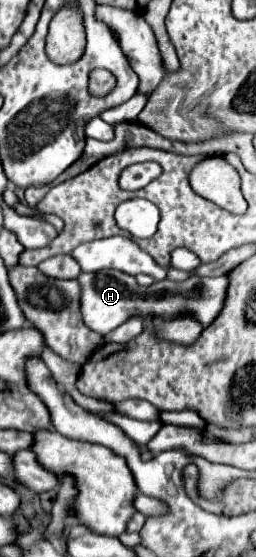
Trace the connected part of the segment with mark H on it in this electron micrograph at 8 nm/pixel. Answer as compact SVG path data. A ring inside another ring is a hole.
M101 269L95 273L81 273L81 313L83 321L89 329L101 331L101 335L107 335L115 327L123 325L129 317L139 315L141 319L147 317L171 317L171 315L191 315L199 319L203 327L207 323L215 321L219 311L223 309L225 295L227 295L227 275L221 277L197 277L191 275L187 281L155 281L151 287L139 287L133 275L127 275L123 271L115 269Z

